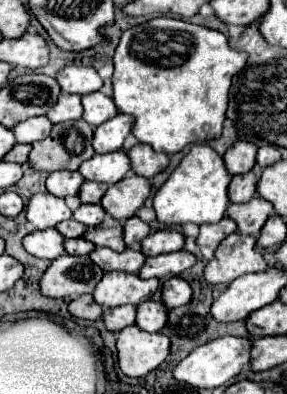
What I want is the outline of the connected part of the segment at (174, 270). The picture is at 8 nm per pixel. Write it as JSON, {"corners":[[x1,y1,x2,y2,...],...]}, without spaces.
{"corners":[[184,249,174,251,174,253,164,253,164,255,156,255,156,257,148,257,146,263,142,265,138,277,140,279,150,279,156,277,160,281,166,281,170,277,180,275,182,271,190,269,196,263,196,257]]}

